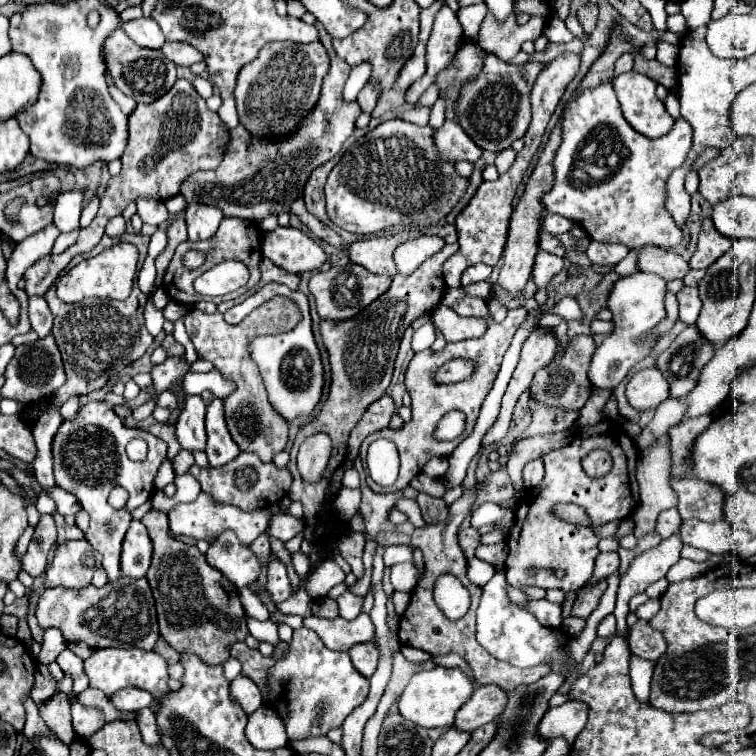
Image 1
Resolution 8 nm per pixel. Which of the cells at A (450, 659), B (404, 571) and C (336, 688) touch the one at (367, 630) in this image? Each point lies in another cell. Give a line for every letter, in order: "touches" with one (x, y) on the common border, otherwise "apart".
A: apart
B: apart
C: touches (319, 637)

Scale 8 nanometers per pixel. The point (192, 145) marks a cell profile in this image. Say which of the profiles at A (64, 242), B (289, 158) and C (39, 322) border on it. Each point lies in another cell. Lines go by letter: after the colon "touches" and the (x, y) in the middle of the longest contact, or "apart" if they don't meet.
A: touches (69, 246)
B: touches (208, 169)
C: touches (36, 296)

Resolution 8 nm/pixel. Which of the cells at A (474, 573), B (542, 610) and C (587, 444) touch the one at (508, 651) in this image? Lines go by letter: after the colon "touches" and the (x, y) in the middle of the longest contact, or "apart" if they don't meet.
A: touches (489, 580)
B: touches (539, 620)
C: touches (505, 577)

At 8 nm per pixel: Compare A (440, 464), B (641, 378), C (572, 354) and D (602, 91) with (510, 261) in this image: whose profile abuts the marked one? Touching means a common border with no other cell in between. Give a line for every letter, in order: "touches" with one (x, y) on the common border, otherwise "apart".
A: apart
B: apart
C: apart
D: touches (552, 169)

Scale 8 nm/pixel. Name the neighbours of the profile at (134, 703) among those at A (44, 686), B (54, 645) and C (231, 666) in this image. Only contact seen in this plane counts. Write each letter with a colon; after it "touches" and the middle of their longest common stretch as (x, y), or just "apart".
A: apart
B: apart
C: apart

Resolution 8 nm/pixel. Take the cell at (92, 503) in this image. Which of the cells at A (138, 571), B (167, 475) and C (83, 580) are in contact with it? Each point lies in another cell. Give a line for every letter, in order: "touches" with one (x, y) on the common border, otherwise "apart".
A: touches (121, 548)
B: touches (156, 474)
C: touches (95, 549)

